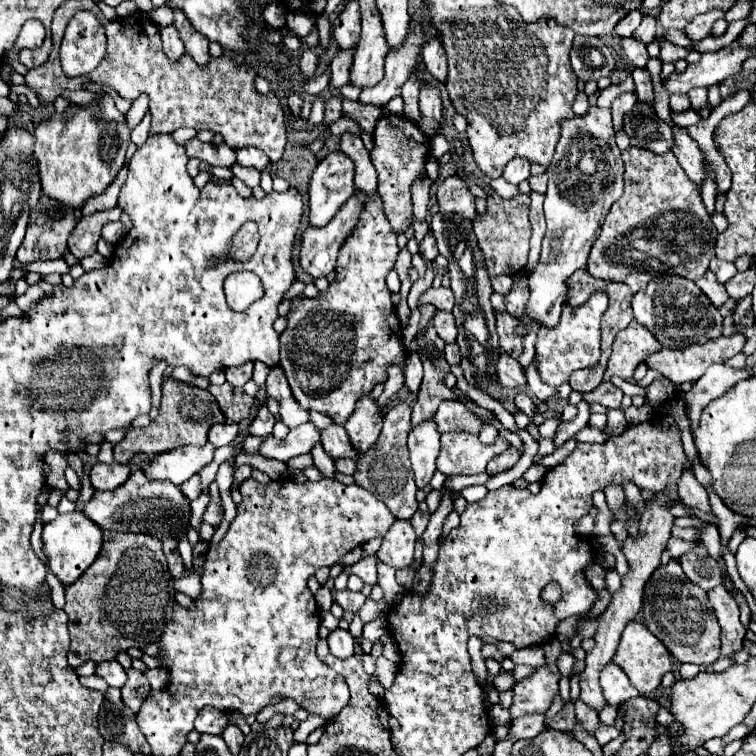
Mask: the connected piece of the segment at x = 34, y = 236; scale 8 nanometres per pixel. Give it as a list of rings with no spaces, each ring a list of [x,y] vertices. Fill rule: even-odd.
[[[41,198],[35,206],[35,210],[29,214],[29,224],[27,224],[27,234],[17,250],[17,260],[21,264],[31,264],[37,260],[55,260],[55,258],[63,258],[67,254],[67,238],[71,234],[71,230],[75,228],[75,224],[81,218],[81,210],[77,208],[67,208],[65,204],[59,204],[59,200],[49,200]],[[51,214],[57,214],[51,218]]]

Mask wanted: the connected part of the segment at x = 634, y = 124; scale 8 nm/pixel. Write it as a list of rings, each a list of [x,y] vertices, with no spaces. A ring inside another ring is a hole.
[[[639,102],[629,114],[625,114],[623,130],[631,138],[631,146],[645,148],[655,154],[665,154],[673,148],[671,126],[663,122],[647,104]]]

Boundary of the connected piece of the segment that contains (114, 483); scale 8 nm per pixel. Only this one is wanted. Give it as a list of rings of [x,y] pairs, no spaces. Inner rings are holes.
[[[97,462],[89,472],[89,480],[95,490],[115,490],[127,482],[129,474],[131,474],[129,466],[121,466],[115,462],[113,464],[99,464]]]

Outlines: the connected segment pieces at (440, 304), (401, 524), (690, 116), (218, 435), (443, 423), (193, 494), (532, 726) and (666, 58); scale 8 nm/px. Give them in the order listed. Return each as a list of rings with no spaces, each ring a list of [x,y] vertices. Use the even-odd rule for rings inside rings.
[[[429,288],[419,302],[429,302],[433,304],[437,310],[453,310],[453,292],[451,288]]]
[[[397,520],[391,526],[391,532],[387,532],[387,536],[383,538],[383,544],[377,556],[381,562],[399,570],[413,562],[413,546],[415,546],[415,530],[411,522]]]
[[[691,108],[681,113],[671,113],[671,118],[676,125],[683,128],[698,124],[702,120],[701,116]]]
[[[215,424],[215,428],[211,428],[209,432],[209,442],[215,446],[215,448],[221,448],[221,446],[229,446],[237,436],[237,424]]]
[[[443,402],[435,412],[435,424],[439,432],[453,432],[453,428],[467,428],[467,432],[477,432],[481,428],[481,420],[475,418],[461,402]]]
[[[199,474],[191,476],[189,480],[185,480],[185,482],[181,484],[181,492],[183,492],[183,496],[185,496],[187,500],[195,500],[195,498],[199,498],[199,494],[201,494],[201,484],[199,484]]]
[[[527,714],[521,718],[515,718],[511,724],[511,734],[509,740],[519,740],[519,738],[535,738],[545,726],[545,714]]]
[[[663,40],[661,42],[661,62],[677,62],[681,58],[687,56],[687,48],[679,48],[679,46],[673,46],[671,42]]]

